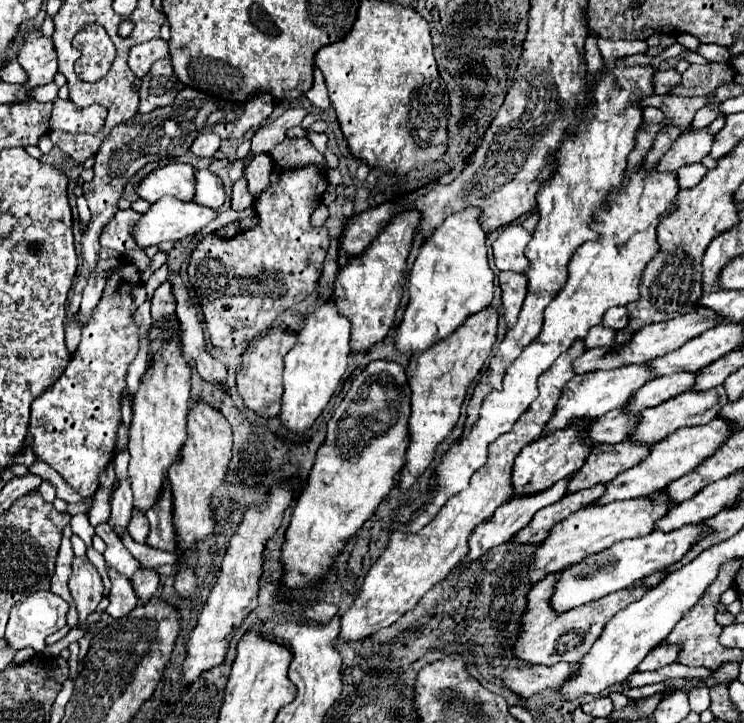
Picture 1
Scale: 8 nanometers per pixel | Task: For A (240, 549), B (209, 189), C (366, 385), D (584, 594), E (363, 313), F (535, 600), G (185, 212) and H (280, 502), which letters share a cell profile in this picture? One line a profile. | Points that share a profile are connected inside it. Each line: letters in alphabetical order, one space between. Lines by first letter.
A H
B
C
D
E
F
G

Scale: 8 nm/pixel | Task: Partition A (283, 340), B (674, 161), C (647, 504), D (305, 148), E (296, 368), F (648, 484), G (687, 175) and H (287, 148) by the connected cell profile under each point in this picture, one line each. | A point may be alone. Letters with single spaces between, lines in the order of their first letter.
A
B
C
D H
E
F
G

